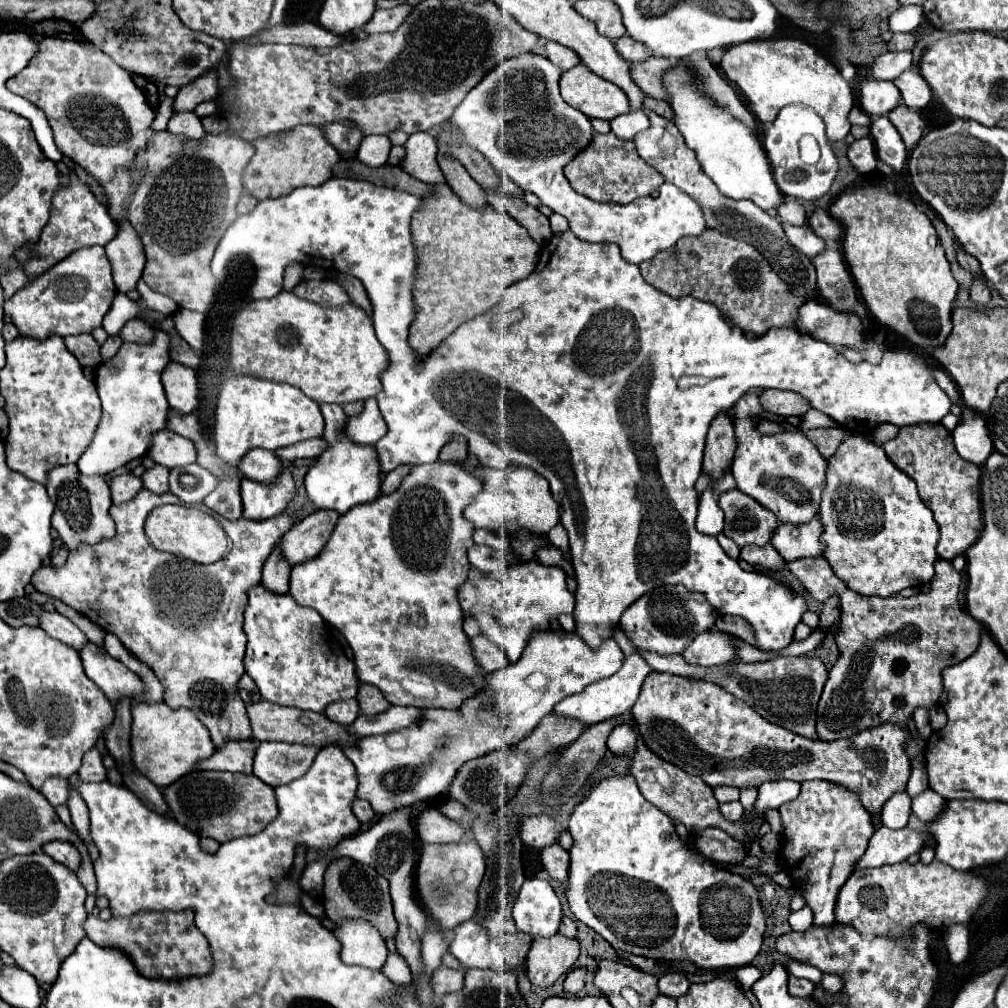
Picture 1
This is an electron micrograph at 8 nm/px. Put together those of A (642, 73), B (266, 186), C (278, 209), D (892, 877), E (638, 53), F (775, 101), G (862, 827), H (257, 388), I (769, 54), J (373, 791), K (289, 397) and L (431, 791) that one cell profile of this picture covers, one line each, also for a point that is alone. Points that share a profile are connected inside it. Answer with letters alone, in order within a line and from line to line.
A
B
C
D
E
F I
G
H K
J L

